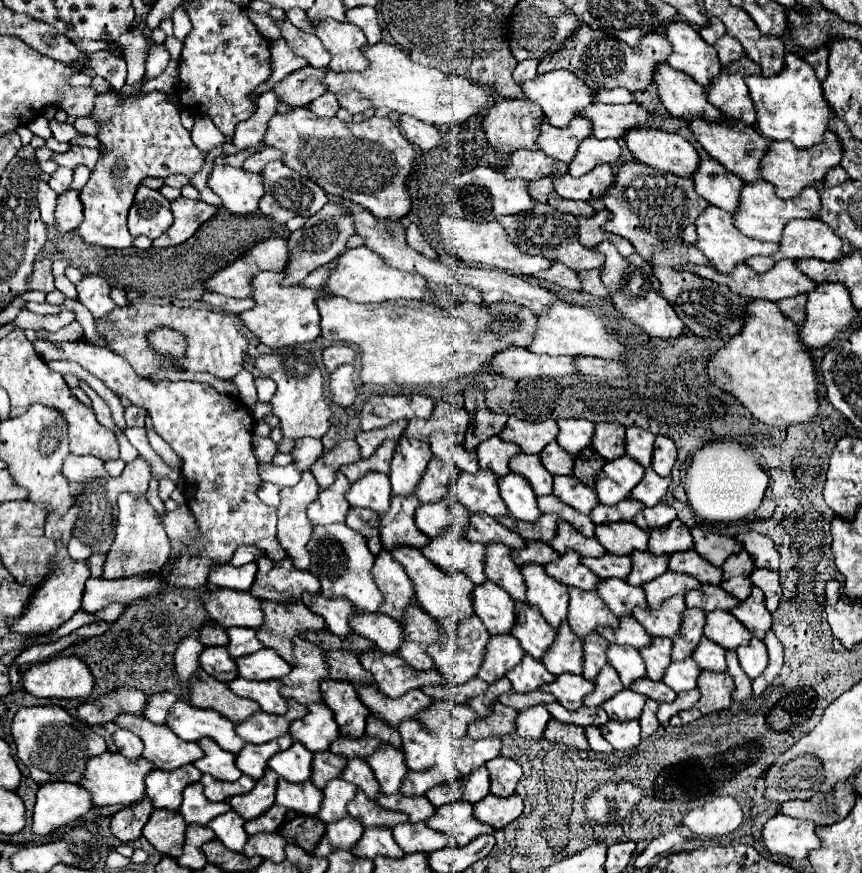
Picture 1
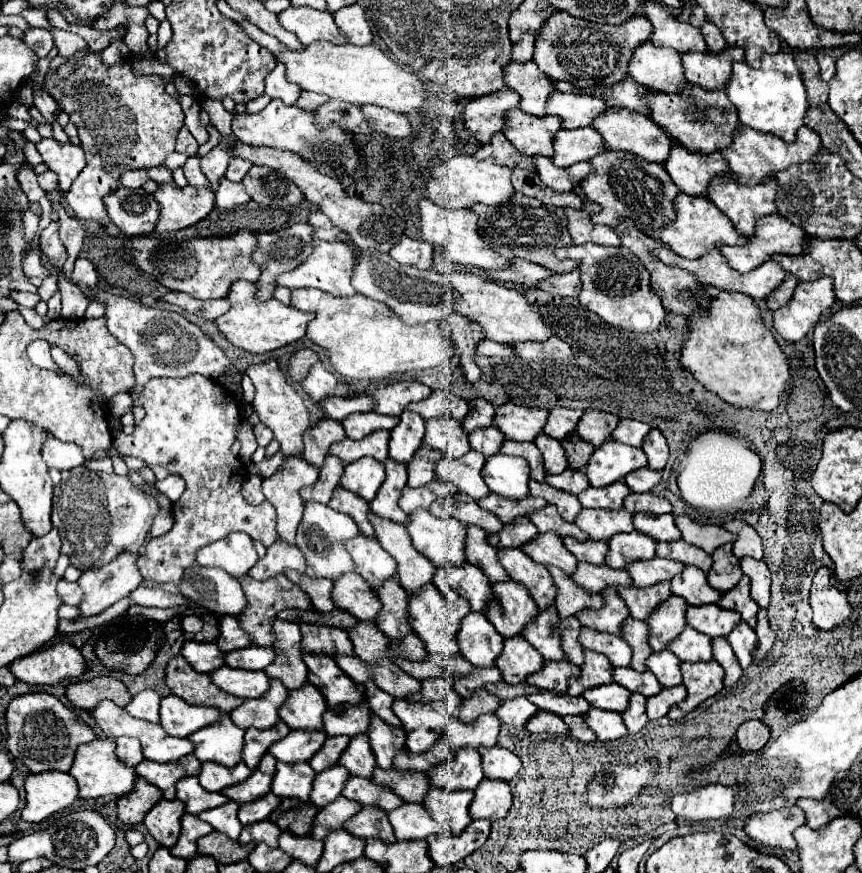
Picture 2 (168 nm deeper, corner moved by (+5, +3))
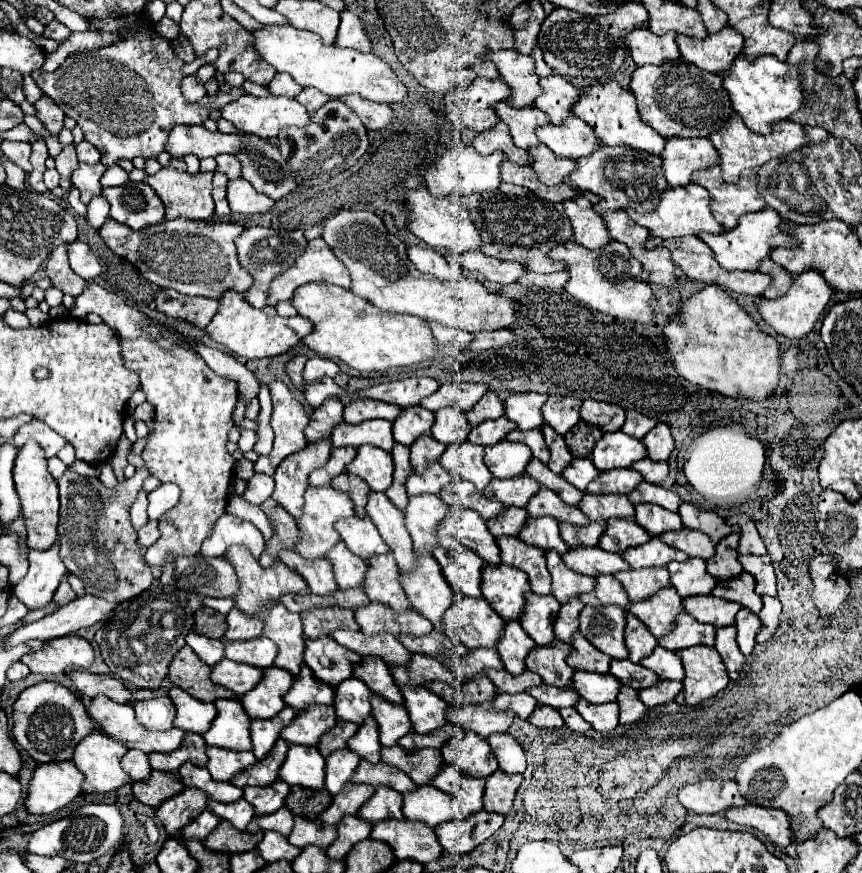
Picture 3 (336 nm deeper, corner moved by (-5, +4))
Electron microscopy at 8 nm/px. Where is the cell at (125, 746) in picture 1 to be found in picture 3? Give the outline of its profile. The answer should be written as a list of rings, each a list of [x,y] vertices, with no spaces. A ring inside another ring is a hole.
[[[127,750],[127,754],[121,758],[121,768],[127,772],[129,782],[139,782],[151,776],[151,766],[149,766],[149,756],[139,752],[139,750]]]

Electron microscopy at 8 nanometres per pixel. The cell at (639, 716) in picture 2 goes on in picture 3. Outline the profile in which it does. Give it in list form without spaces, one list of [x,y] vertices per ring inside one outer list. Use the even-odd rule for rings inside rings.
[[[621,686],[617,694],[617,704],[619,704],[619,722],[621,724],[631,724],[637,722],[647,714],[647,708],[637,700],[637,690],[631,686]]]

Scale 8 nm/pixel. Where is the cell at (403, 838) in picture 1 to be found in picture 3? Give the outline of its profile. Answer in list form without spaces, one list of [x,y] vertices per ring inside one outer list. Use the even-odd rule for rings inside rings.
[[[425,784],[403,794],[403,816],[407,820],[423,820],[431,828],[451,820],[451,796],[439,788]]]

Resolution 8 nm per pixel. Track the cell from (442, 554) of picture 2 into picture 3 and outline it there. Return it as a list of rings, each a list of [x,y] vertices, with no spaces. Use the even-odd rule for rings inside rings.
[[[437,494],[409,496],[409,504],[405,508],[405,526],[417,552],[431,552],[431,548],[437,546],[435,528],[439,526],[439,520],[447,516],[447,512],[449,506]]]

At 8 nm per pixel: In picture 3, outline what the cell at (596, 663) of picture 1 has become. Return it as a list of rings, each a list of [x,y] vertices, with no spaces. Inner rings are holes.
[[[571,598],[567,604],[561,604],[559,614],[553,622],[555,636],[563,642],[571,642],[573,632],[579,628],[579,612],[583,608],[583,602],[579,598]]]

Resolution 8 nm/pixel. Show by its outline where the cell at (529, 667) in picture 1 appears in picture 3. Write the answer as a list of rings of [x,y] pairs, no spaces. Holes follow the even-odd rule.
[[[509,620],[503,626],[503,636],[495,648],[503,660],[503,668],[509,674],[519,674],[525,670],[525,656],[531,652],[531,648],[535,648],[535,642],[527,636],[527,632],[523,632],[517,620]]]

